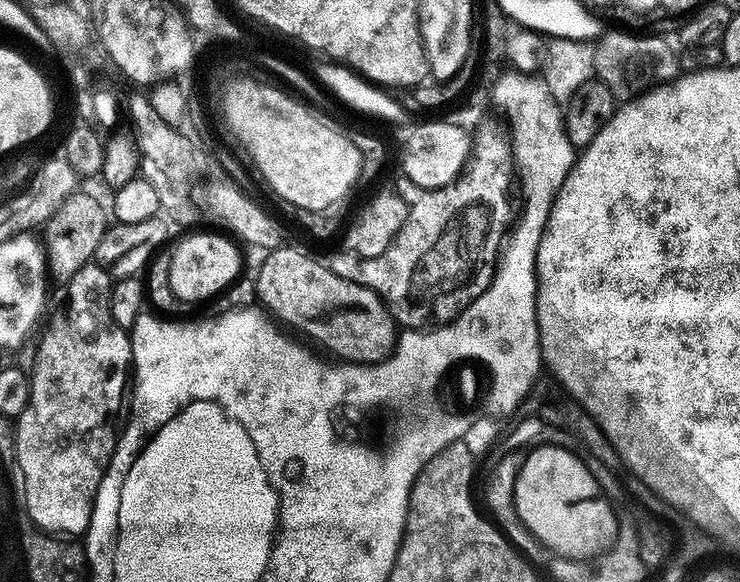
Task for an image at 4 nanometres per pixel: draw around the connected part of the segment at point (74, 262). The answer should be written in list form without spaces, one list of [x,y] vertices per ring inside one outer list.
[[[77,190],[70,198],[66,198],[66,202],[62,202],[58,210],[54,210],[54,214],[42,230],[46,266],[51,279],[53,276],[60,284],[67,284],[82,265],[89,263],[95,257],[98,242],[102,240],[107,225],[105,205],[103,208],[90,193]]]

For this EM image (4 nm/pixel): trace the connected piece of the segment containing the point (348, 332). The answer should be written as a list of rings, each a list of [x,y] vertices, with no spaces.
[[[276,248],[264,258],[260,268],[259,303],[268,304],[267,311],[273,317],[281,316],[290,327],[301,328],[310,339],[329,348],[336,355],[333,357],[349,364],[381,364],[392,355],[398,325],[377,292],[364,284],[338,278],[327,263],[319,264],[314,257],[296,248]]]

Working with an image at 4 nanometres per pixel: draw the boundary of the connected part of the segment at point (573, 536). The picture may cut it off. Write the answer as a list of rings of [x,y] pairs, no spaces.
[[[541,443],[525,455],[516,482],[516,506],[521,522],[557,557],[588,560],[617,543],[617,509],[595,480],[591,467],[556,444]]]

